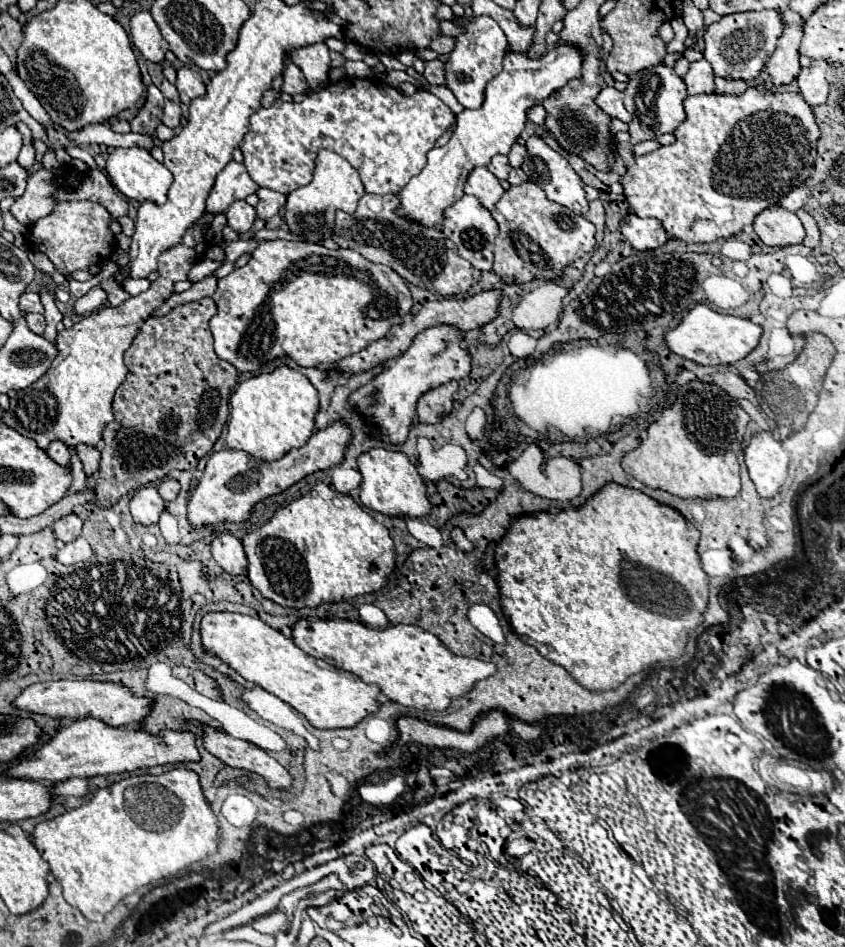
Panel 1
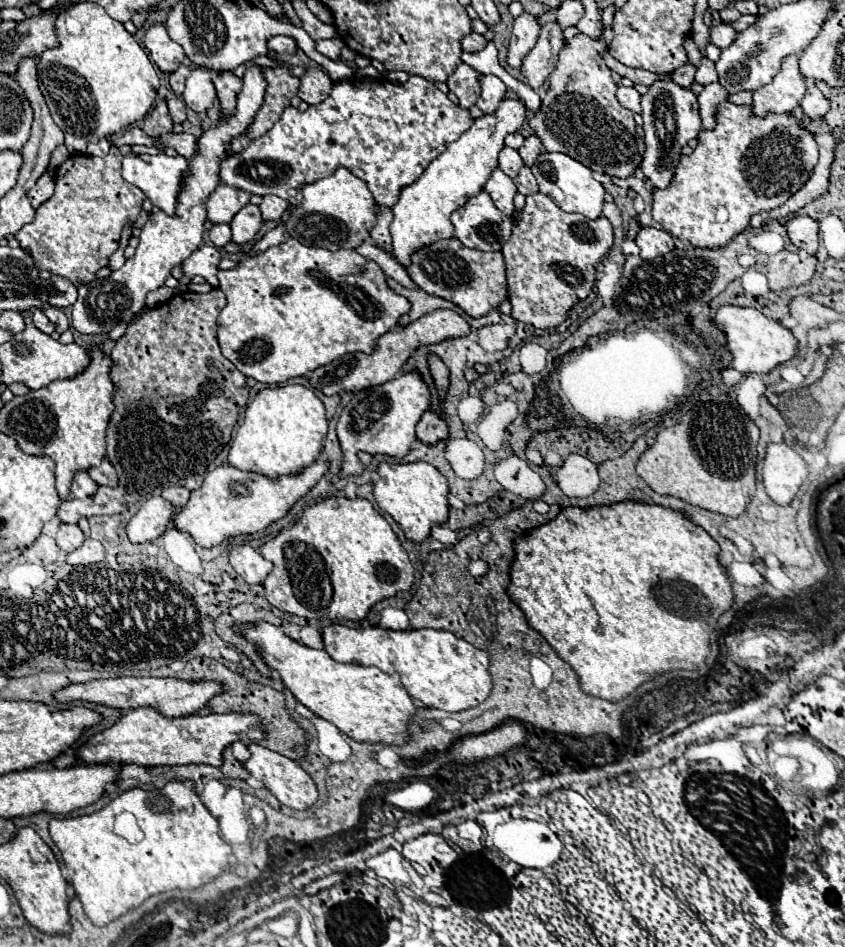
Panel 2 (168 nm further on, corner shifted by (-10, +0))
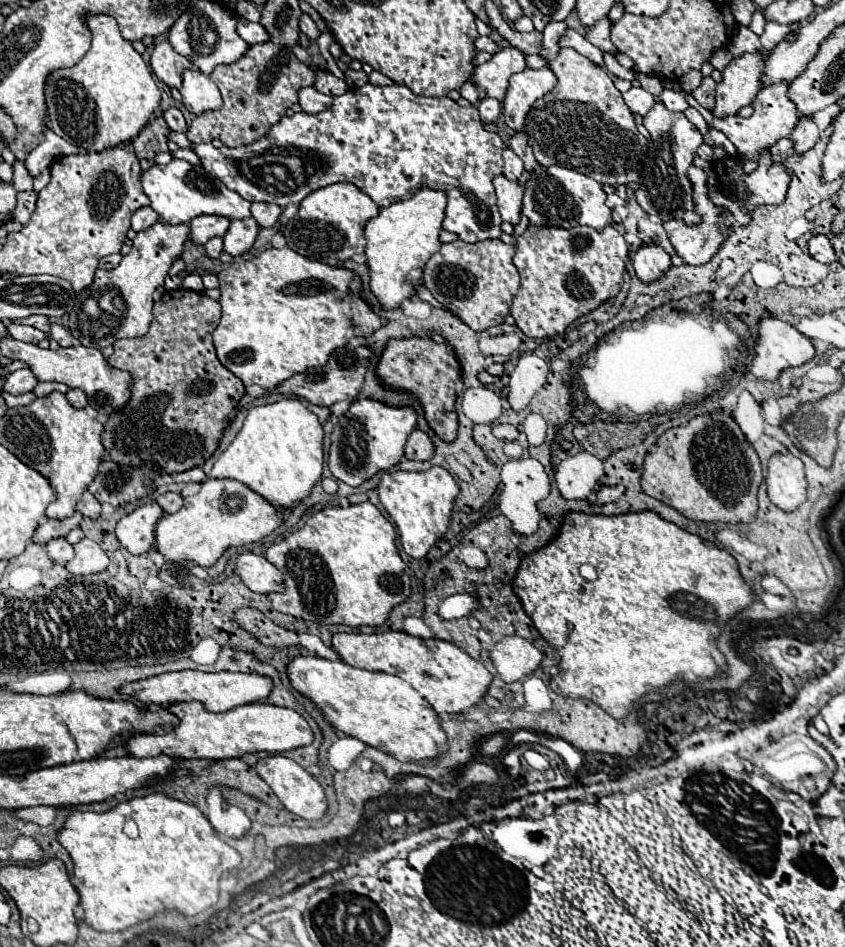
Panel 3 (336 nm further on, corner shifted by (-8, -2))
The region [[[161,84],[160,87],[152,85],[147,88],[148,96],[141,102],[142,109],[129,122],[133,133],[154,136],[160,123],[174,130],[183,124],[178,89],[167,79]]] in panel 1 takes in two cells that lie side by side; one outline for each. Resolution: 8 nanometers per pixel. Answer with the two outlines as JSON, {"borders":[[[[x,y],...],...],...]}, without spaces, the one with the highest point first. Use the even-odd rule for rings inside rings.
{"borders":[[[[164,79],[161,84],[159,89],[164,95],[164,109],[161,123],[165,124],[168,128],[178,130],[179,125],[183,124],[178,89],[167,79]]],[[[154,85],[147,88],[148,96],[142,101],[142,109],[138,111],[134,120],[130,121],[132,132],[144,135],[155,135],[156,127],[162,121],[164,109],[164,95],[159,87]]]]}

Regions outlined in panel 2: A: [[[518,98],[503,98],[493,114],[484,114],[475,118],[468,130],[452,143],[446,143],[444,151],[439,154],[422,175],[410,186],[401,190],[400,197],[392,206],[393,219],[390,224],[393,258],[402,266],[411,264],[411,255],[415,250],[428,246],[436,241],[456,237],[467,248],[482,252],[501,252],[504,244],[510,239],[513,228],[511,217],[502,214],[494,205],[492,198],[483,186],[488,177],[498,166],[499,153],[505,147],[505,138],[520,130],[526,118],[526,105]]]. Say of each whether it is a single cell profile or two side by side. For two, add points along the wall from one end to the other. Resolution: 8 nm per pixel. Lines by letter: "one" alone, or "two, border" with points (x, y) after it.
A: two, border (483, 189), (450, 215), (454, 236)

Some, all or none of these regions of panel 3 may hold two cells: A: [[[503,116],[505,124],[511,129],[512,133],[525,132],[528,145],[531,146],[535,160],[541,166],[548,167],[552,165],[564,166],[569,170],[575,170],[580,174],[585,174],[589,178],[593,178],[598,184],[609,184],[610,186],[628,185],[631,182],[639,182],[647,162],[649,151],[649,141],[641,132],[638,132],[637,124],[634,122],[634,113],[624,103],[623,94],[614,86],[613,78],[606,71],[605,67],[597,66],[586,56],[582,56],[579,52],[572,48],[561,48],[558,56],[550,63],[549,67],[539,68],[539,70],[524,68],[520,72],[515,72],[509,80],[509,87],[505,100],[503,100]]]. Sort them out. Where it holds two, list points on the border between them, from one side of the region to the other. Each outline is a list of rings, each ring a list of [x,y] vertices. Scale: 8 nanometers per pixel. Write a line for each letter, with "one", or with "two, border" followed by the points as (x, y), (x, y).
A: two, border (548, 67), (554, 74), (556, 82), (551, 89), (529, 108), (524, 118), (523, 130)

